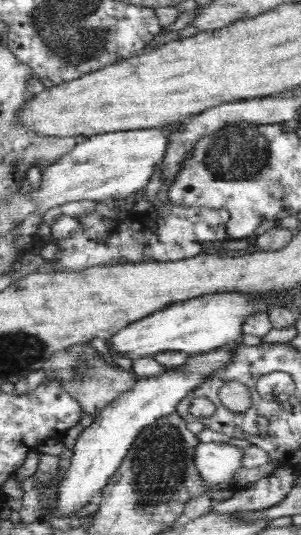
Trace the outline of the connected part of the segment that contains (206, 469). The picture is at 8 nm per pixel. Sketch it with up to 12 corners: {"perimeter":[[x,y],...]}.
{"perimeter":[[199,442],[194,465],[206,482],[228,482],[242,449]]}

